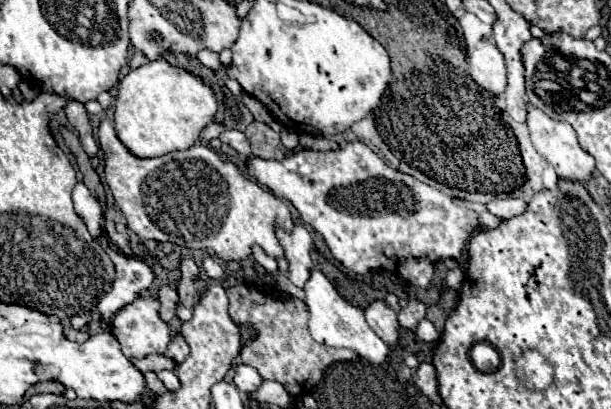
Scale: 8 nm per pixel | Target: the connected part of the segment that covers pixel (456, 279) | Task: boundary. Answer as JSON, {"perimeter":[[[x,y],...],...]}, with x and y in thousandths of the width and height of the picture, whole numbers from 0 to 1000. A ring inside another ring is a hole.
{"perimeter":[[[750,653],[730,665],[727,687],[735,704],[751,711],[761,675],[759,660]]]}

